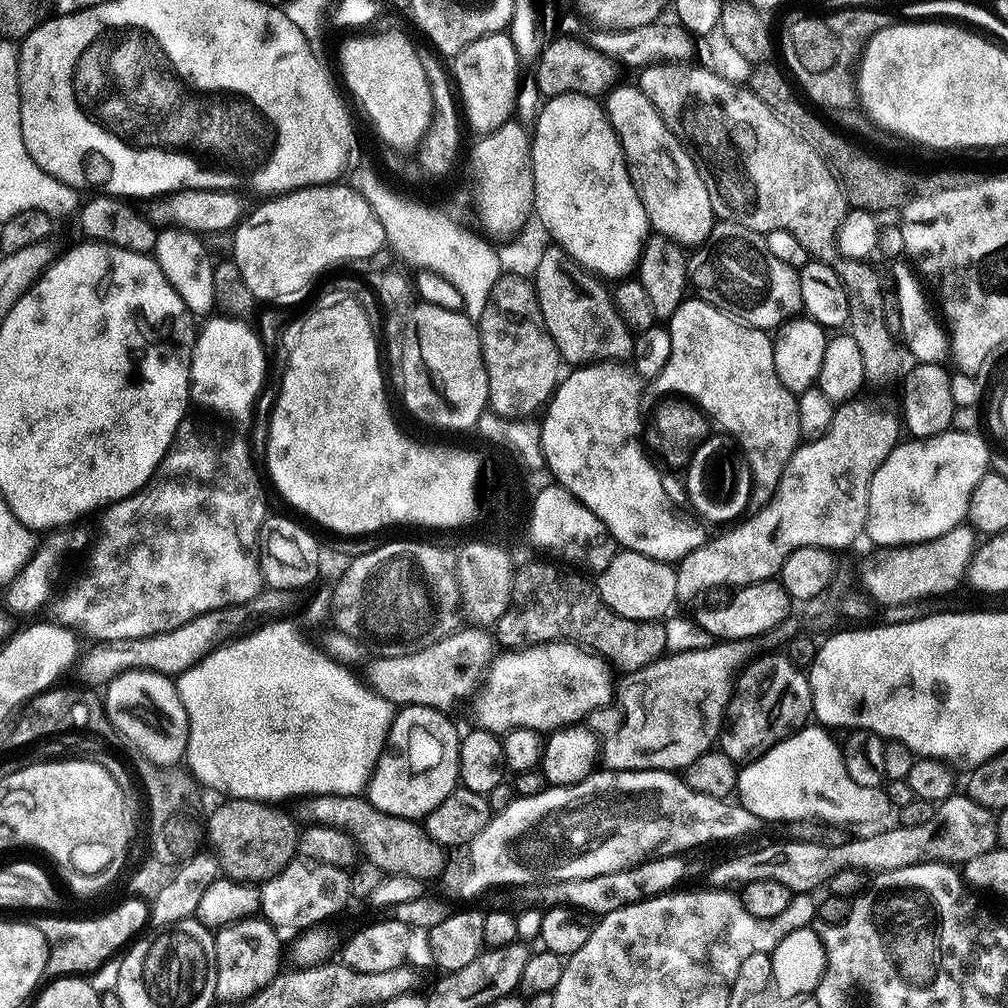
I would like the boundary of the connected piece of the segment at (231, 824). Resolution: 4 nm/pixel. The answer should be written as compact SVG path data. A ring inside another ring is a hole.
M228 798L220 803L224 804L207 813L206 840L208 844L212 843L211 851L220 864L221 873L227 879L259 886L265 880L277 876L290 861L297 859L297 821L280 809L283 807L273 806L262 800L235 798Z

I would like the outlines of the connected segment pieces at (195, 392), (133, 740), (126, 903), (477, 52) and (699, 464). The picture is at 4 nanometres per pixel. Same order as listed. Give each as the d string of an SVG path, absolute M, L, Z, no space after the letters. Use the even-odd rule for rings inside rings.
M217 316L197 331L191 360L189 399L208 410L247 423L256 400L263 392L266 376L266 348L259 333L245 320Z
M123 672L103 689L104 709L110 722L131 747L137 748L150 763L163 768L179 765L188 751L188 715L173 677L157 672Z
M129 899L122 901L117 908L110 909L105 916L92 916L89 920L55 920L55 915L41 915L38 927L48 943L47 975L59 978L91 974L107 960L115 957L125 945L135 941L143 933L140 931L143 930L144 924L146 928L149 923L150 908L143 899Z
M507 31L495 32L470 42L470 46L451 57L450 64L450 76L454 81L459 103L462 105L463 119L468 119L469 126L476 134L492 132L513 119L516 97L522 83L522 65L514 50L511 35Z
M709 434L704 439L703 446L694 450L694 458L690 458L683 473L684 488L688 491L688 504L693 508L691 511L701 521L713 520L716 524L727 525L745 515L752 489L752 478L748 471L748 461L736 441L727 434L719 435Z

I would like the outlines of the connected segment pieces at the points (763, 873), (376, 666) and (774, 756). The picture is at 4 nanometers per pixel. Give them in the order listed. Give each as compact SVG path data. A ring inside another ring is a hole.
M953 794L937 807L934 818L923 826L891 826L885 832L872 830L869 836L857 840L847 838L841 844L819 844L780 838L777 844L764 844L753 852L740 852L729 860L720 860L708 872L707 887L712 890L732 890L746 882L782 882L794 894L823 889L830 878L841 872L875 874L902 870L902 866L919 864L951 864L963 866L970 858L986 854L997 847L996 813L978 806L967 794Z
M461 627L446 638L434 642L434 646L426 646L405 656L380 654L377 660L369 659L366 664L368 687L389 700L393 706L417 704L452 710L448 708L454 707L459 700L467 701L479 689L494 659L493 637L489 633L487 636L483 627L467 627Z
M805 726L799 728L793 736L788 736L782 742L778 742L778 746L774 746L766 754L762 754L758 759L751 760L748 764L743 765L736 774L736 791L735 795L738 797L738 803L746 806L746 810L750 810L750 814L754 814L761 822L768 822L768 820L780 820L780 822L787 822L792 820L814 820L821 821L827 825L849 826L848 824L872 824L868 826L876 826L879 820L884 820L893 815L894 809L887 797L883 787L871 788L870 786L858 786L858 782L854 782L854 778L850 778L850 774L846 774L846 762L844 761L844 754L838 740L835 740L833 733L824 726Z

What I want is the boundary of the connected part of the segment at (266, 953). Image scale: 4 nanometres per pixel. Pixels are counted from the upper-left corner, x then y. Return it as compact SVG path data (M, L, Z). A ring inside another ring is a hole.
M249 918L239 920L219 929L216 937L216 1000L232 1004L251 999L261 992L271 980L280 975L282 965L282 941L267 920Z

